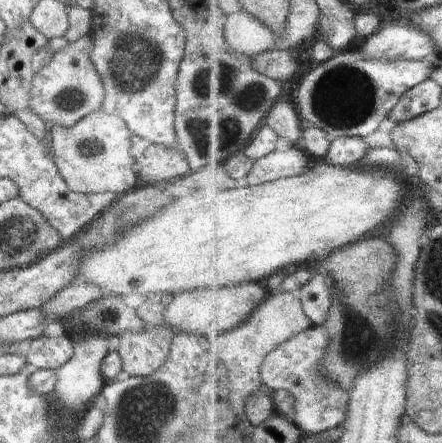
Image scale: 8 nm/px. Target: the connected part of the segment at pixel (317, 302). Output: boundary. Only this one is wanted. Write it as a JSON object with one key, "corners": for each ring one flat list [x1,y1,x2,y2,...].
{"corners":[[321,271,299,291,307,315,317,326,327,323,333,302,332,285,332,275]]}

